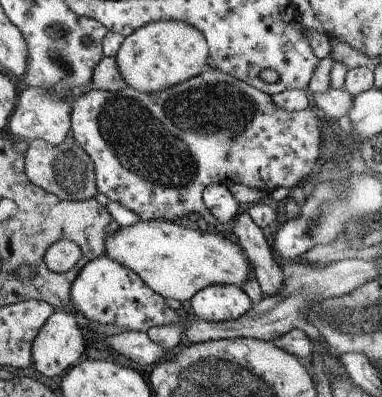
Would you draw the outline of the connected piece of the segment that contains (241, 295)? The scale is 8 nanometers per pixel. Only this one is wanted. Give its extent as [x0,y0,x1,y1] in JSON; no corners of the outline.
[189,284,251,322]

